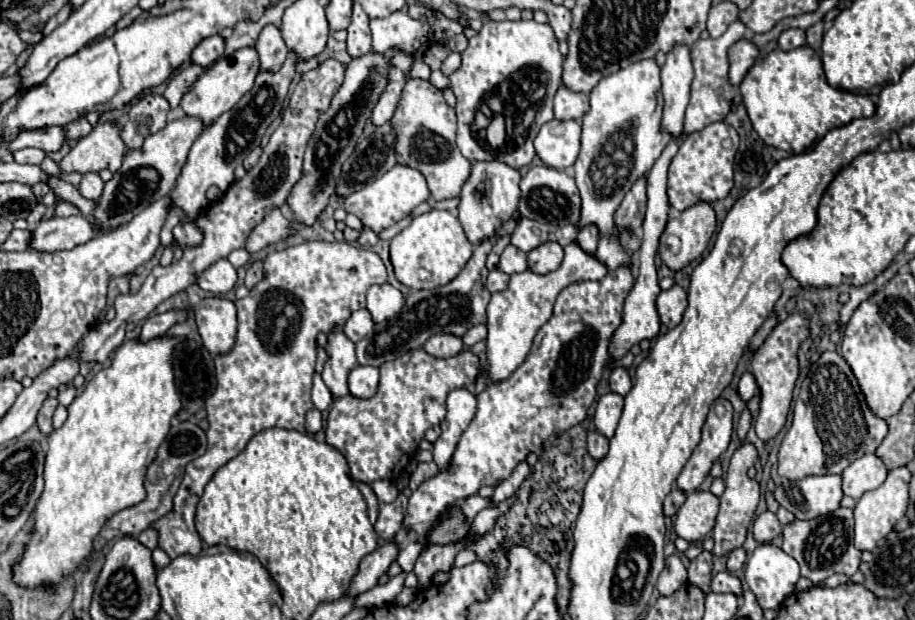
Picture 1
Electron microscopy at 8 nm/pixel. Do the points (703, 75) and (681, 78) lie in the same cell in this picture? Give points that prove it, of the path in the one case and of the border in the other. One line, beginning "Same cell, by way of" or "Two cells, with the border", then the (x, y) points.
Two cells, with the border (681, 138), (681, 136), (684, 134), (685, 112), (691, 97), (691, 84), (694, 80), (694, 70), (692, 60), (690, 57), (690, 48)

